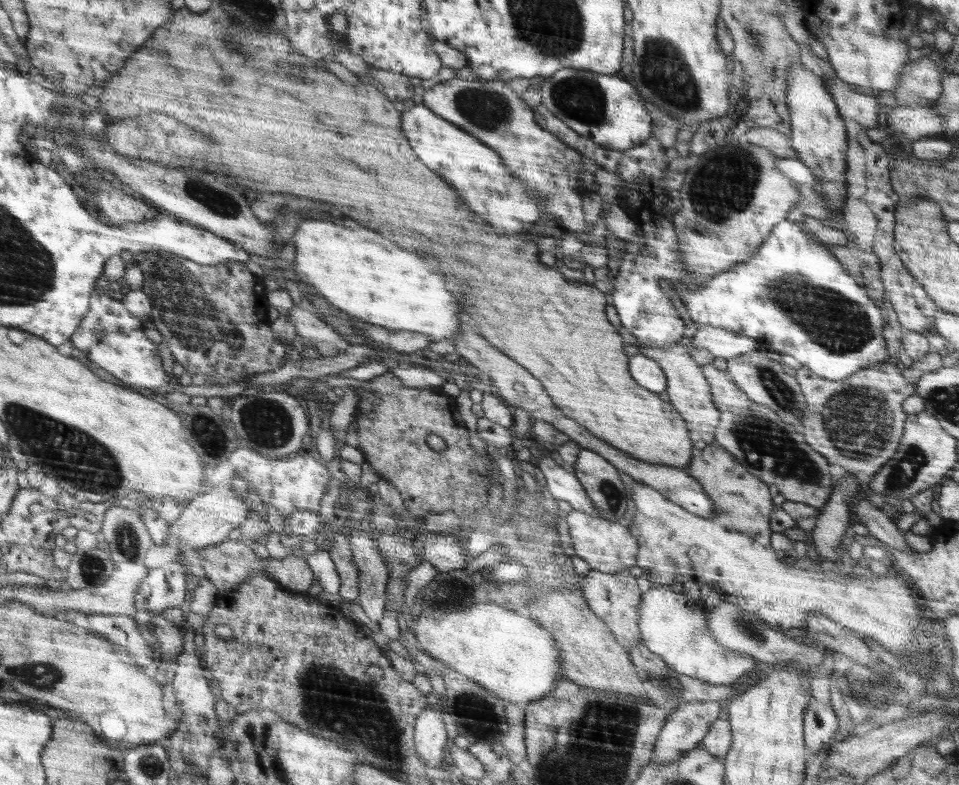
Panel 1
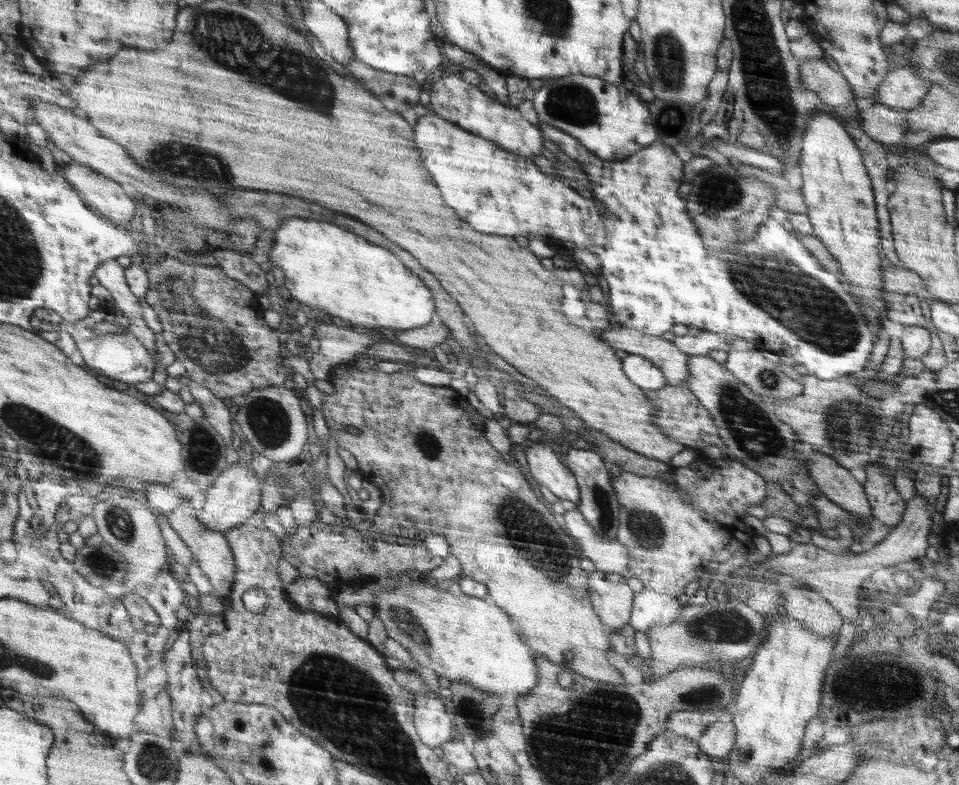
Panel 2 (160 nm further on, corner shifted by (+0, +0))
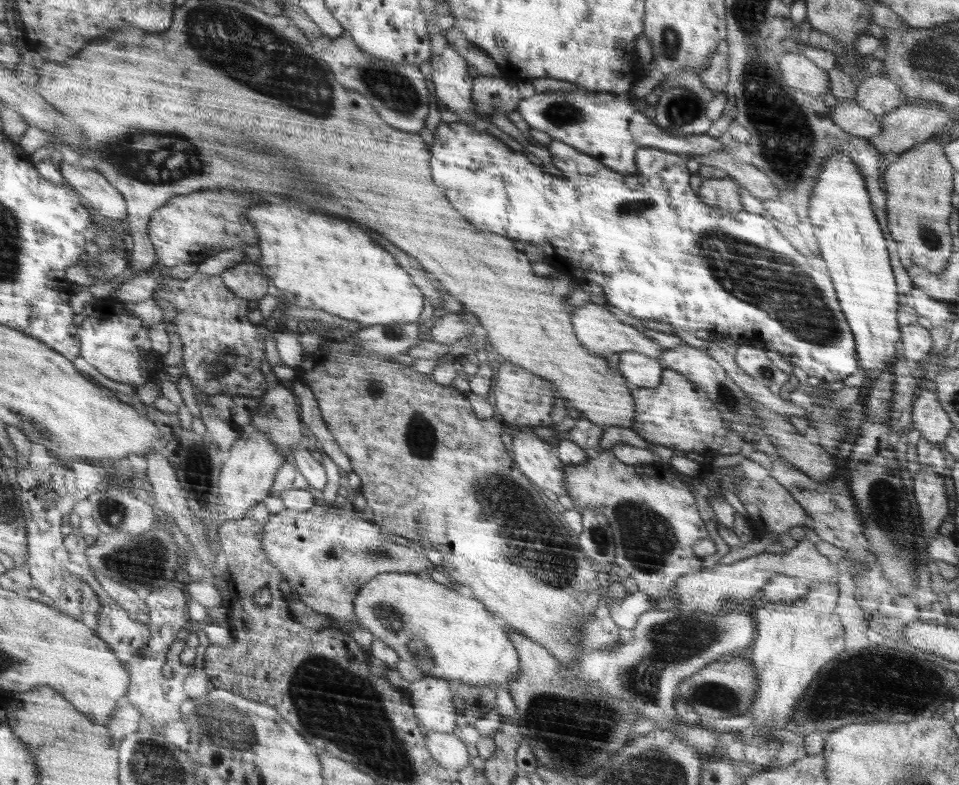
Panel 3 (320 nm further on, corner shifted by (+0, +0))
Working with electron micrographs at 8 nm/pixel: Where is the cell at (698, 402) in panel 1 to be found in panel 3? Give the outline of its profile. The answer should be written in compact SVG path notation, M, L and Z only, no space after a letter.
M584 304L574 312L574 330L578 330L578 338L586 342L586 350L594 350L594 354L602 354L608 357L614 353L638 352L649 358L654 358L660 363L662 360L663 347L653 339L644 336L633 325L625 324L616 319L615 314L601 305Z

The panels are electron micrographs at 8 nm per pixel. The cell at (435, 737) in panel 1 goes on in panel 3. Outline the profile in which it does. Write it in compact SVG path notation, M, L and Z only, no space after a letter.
M424 677L410 683L408 692L418 709L418 722L428 732L452 734L456 727L456 711L452 697L455 683L438 677Z

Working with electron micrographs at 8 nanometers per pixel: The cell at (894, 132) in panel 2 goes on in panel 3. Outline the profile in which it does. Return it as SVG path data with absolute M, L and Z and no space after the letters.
M838 99L829 110L830 118L848 134L868 138L881 133L880 118L852 99Z

